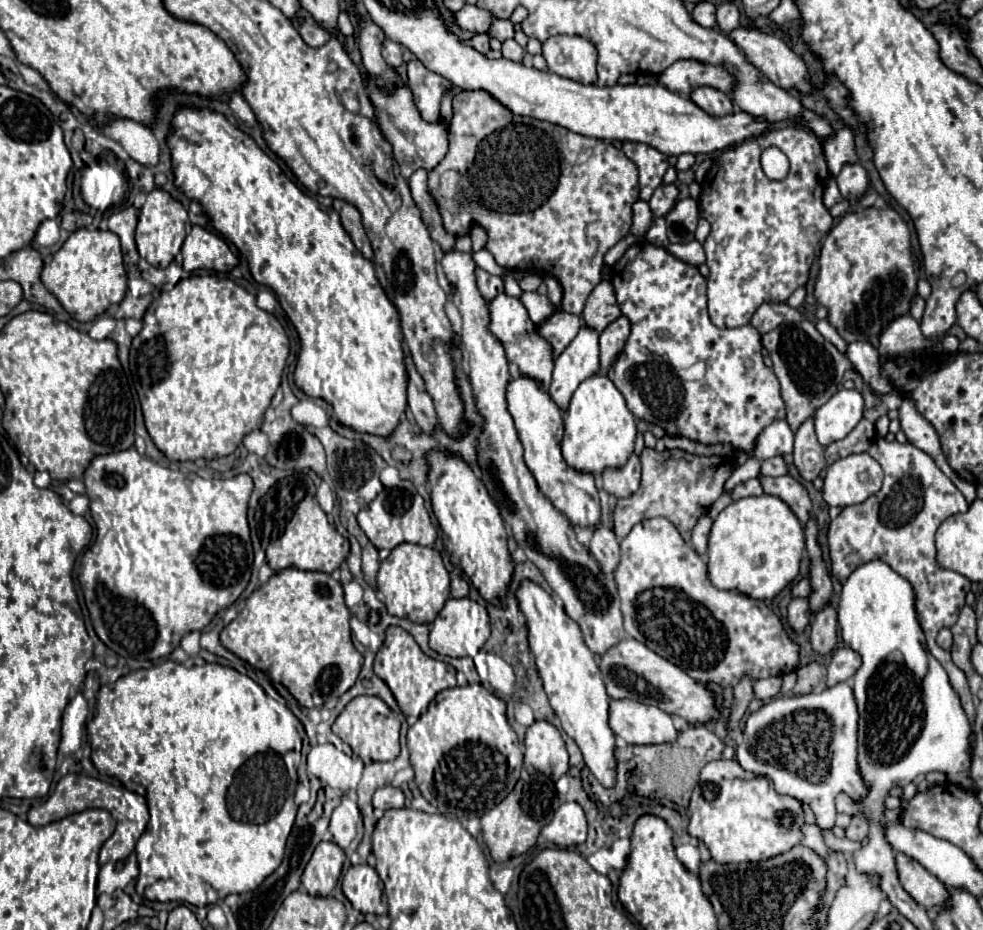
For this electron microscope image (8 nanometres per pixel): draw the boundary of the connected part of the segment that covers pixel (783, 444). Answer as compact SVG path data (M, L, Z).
M777 420L769 424L757 438L757 446L753 450L755 458L773 458L773 456L785 456L793 452L793 430L785 420Z

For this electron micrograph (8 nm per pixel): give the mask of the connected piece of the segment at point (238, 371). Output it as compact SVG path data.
M203 274L203 276L187 276L183 280L179 280L179 284L175 284L173 290L163 292L159 296L159 300L155 302L155 306L151 306L143 318L143 330L133 338L133 346L131 346L133 358L135 358L135 366L137 366L137 394L139 394L139 402L143 408L143 416L145 416L145 426L147 432L151 436L151 440L155 442L155 446L171 460L197 460L197 458L219 458L219 456L227 456L231 452L235 452L235 448L241 444L243 436L249 434L251 430L259 428L263 424L263 414L271 404L273 394L277 392L279 384L281 384L281 374L289 356L289 338L283 330L283 326L279 324L279 320L261 310L255 304L255 298L241 288L239 284L235 284L229 278L219 278L215 274Z

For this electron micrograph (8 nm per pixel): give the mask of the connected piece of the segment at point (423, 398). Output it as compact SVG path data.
M405 348L405 370L407 370L407 404L413 412L415 422L425 430L425 432L433 432L437 426L437 414L433 408L433 400L425 390L425 382L419 376L419 372L415 370L415 364Z

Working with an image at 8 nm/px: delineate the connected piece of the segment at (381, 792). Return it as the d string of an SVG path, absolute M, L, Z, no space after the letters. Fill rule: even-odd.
M383 786L375 792L373 796L373 806L379 810L391 810L391 808L403 808L405 806L405 796L399 788L395 786Z

